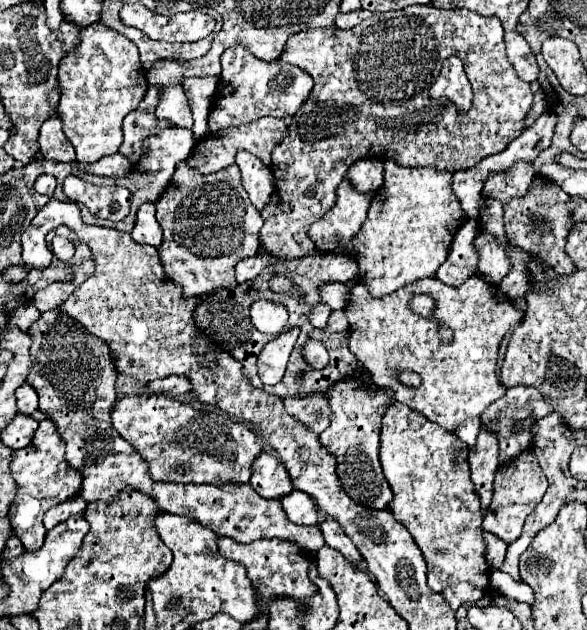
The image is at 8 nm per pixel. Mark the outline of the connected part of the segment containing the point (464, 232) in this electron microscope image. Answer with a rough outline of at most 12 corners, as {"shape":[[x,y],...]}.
{"shape":[[465,220],[447,262],[433,276],[461,286],[475,276],[479,222]]}

